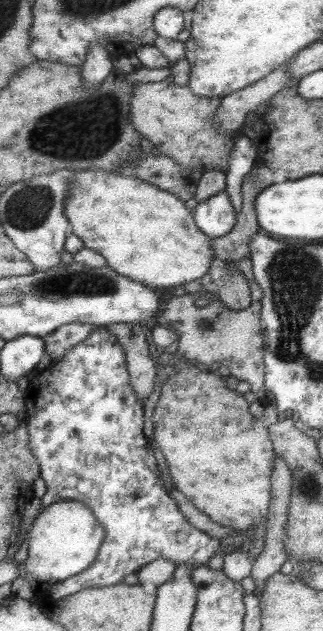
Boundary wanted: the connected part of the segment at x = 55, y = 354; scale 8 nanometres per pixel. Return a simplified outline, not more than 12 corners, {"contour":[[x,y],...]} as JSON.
{"contour":[[73,322],[45,336],[53,365],[90,337],[95,324]]}

